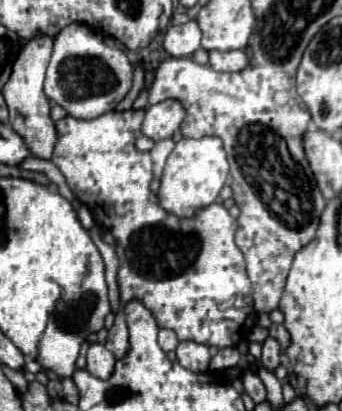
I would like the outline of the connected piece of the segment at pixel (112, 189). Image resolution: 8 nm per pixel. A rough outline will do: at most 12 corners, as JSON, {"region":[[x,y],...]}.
{"region":[[145,111],[57,125],[51,161],[115,237],[128,352],[139,299],[179,341],[257,323],[237,219],[159,207]]}

